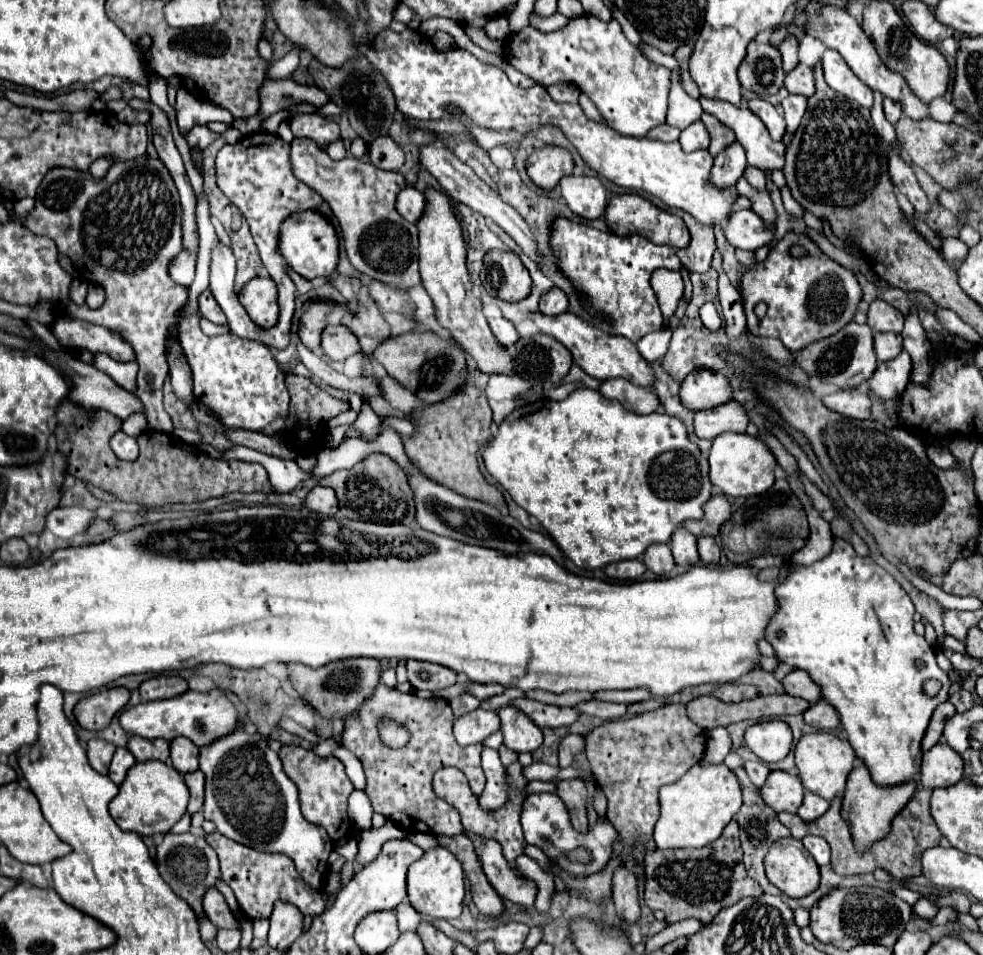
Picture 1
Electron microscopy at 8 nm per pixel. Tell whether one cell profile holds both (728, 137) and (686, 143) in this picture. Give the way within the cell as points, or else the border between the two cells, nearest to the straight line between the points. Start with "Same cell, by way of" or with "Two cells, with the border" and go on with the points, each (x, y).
Two cells, with the border (701, 119), (701, 122), (703, 122), (703, 124), (705, 125), (705, 128), (707, 129), (707, 132), (710, 136), (710, 144), (708, 149)

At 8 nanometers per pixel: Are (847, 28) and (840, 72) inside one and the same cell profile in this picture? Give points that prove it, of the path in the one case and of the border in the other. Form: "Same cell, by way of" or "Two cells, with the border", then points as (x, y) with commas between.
Two cells, with the border (829, 49), (836, 50), (843, 57), (847, 66), (857, 75), (857, 78), (874, 91)

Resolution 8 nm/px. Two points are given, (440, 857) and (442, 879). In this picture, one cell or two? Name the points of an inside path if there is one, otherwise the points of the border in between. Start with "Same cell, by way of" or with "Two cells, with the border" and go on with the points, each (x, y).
Same cell, by way of (440, 866), (440, 877)

